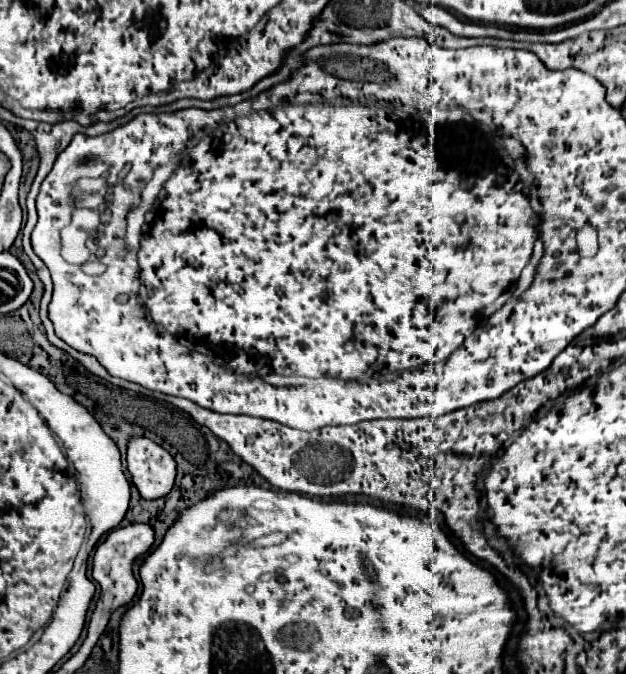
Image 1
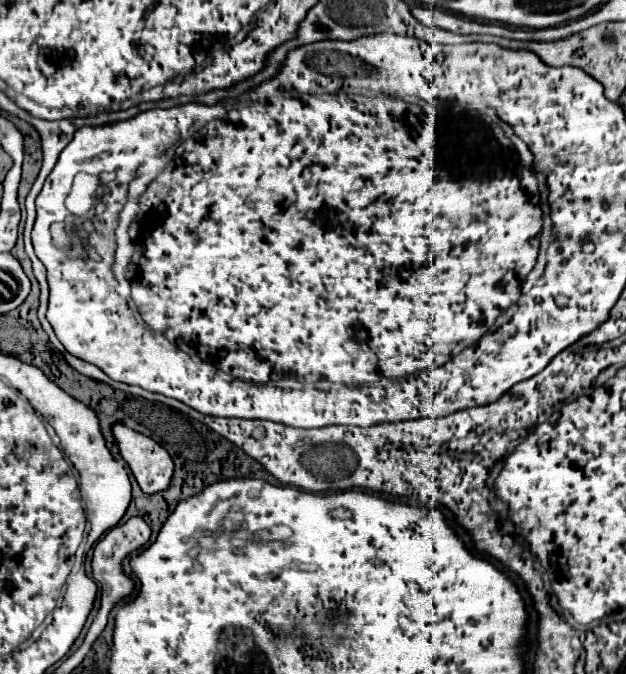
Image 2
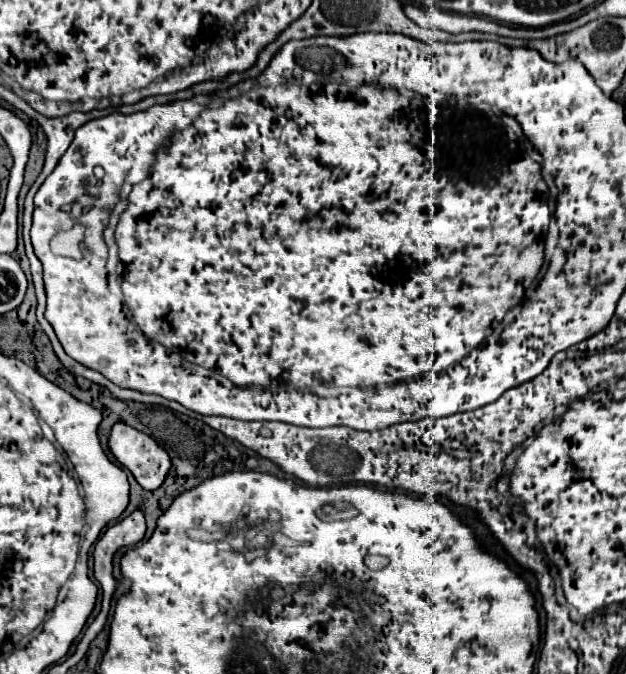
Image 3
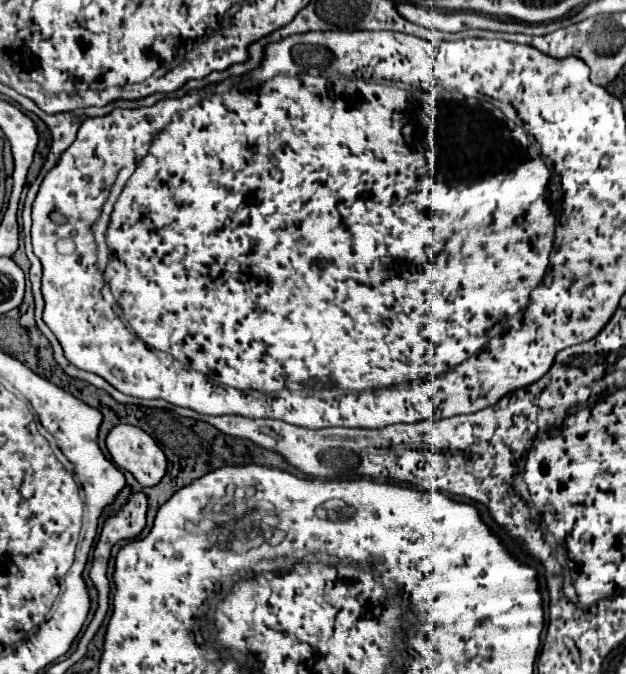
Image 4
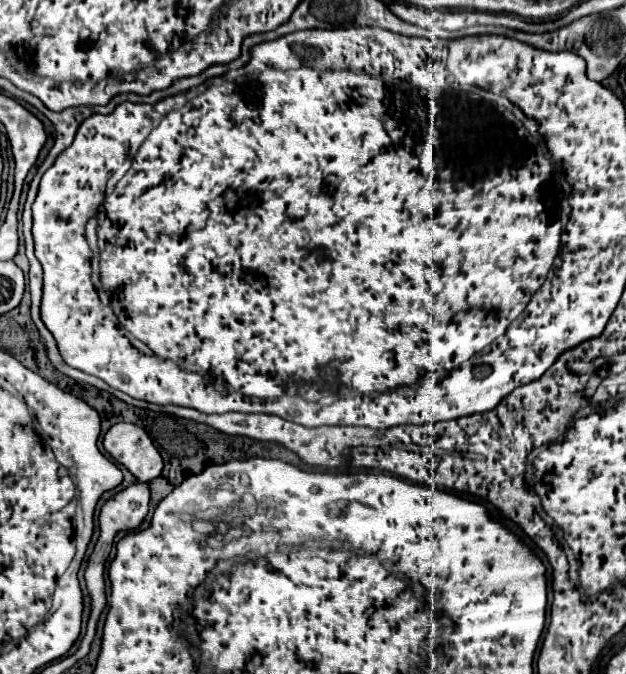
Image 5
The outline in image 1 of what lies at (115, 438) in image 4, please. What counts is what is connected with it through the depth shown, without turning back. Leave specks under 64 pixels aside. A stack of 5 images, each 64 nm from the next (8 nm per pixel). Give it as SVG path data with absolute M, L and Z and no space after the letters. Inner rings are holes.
M132 436L126 444L126 462L142 498L154 500L166 496L172 490L176 462L156 442Z

